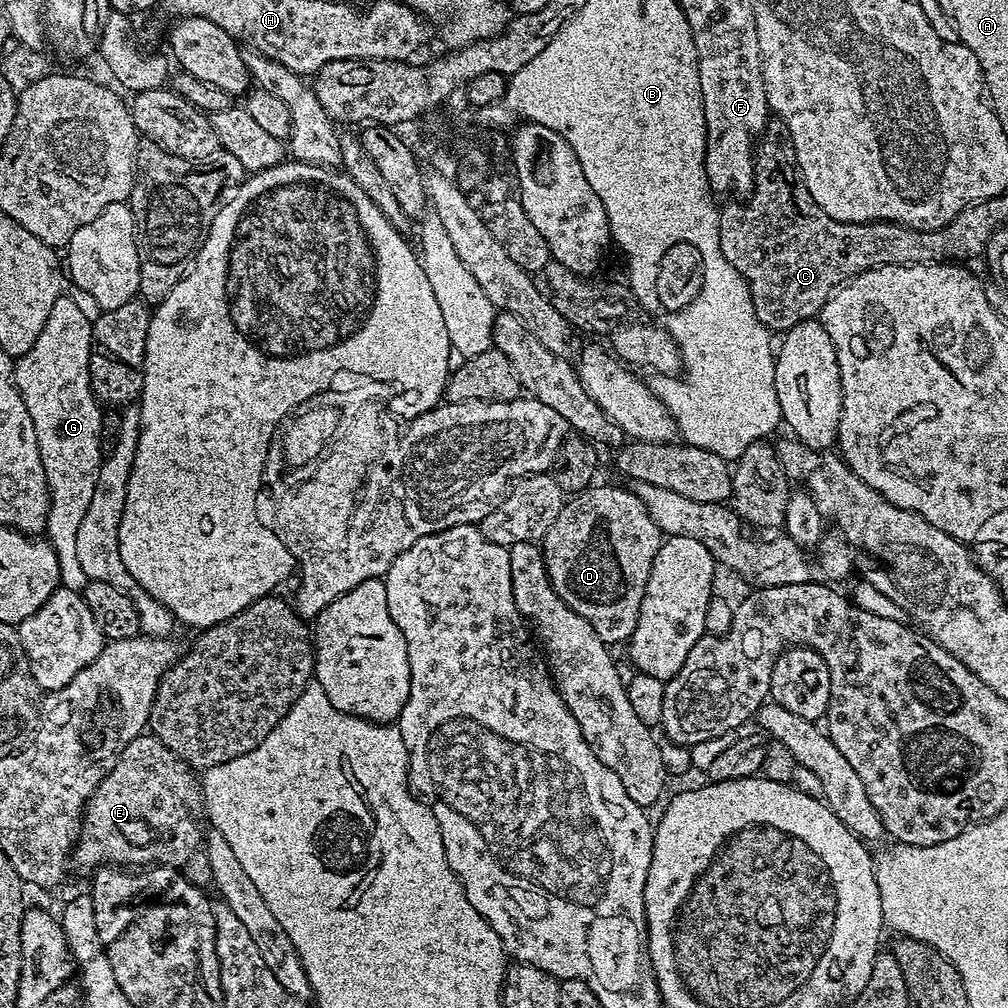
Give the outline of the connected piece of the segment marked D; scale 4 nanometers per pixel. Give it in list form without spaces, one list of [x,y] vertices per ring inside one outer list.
[[[593,486],[585,492],[575,493],[565,503],[554,526],[550,526],[544,536],[542,551],[552,589],[560,595],[562,602],[566,602],[566,606],[570,606],[570,610],[590,622],[600,640],[609,646],[615,646],[619,640],[627,641],[632,635],[640,613],[644,587],[661,543],[660,528],[648,517],[648,511],[641,506],[631,491]]]

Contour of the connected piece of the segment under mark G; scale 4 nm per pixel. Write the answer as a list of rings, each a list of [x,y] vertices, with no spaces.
[[[61,294],[50,310],[50,318],[46,318],[46,326],[42,326],[42,334],[34,342],[34,346],[14,364],[16,388],[22,394],[26,410],[30,410],[30,418],[34,422],[34,430],[42,428],[42,420],[48,420],[48,465],[44,467],[48,483],[48,526],[46,539],[51,544],[61,568],[60,583],[71,592],[80,592],[89,578],[78,562],[78,526],[82,526],[82,518],[86,518],[86,510],[90,506],[90,498],[94,498],[96,473],[102,463],[100,452],[100,411],[101,405],[90,386],[90,350],[92,349],[92,320],[87,316],[68,294]]]

